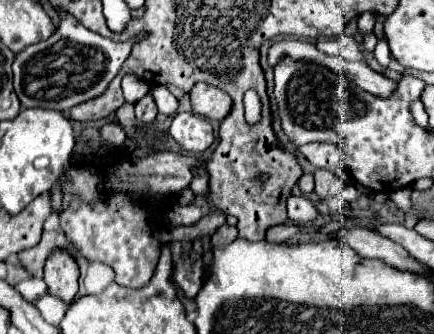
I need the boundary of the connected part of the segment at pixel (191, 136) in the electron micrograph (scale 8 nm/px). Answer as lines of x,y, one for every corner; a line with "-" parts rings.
178,112
170,124
170,136
180,148
194,154
202,154
214,142
212,124
194,112

